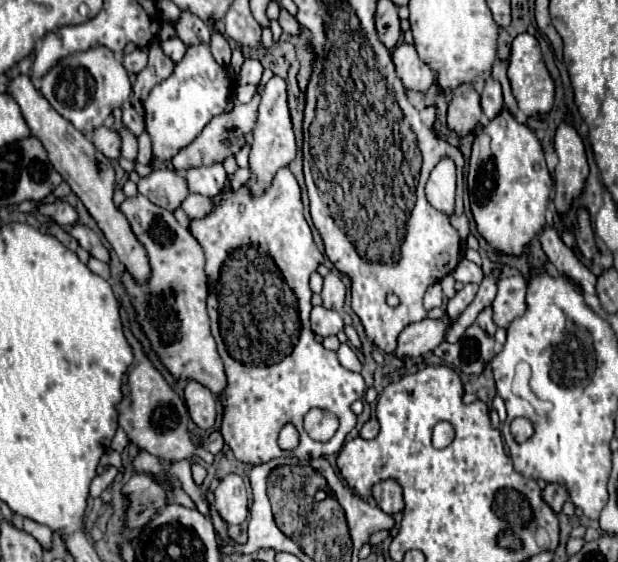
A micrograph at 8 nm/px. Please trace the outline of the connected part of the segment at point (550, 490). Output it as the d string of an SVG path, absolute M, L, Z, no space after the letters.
M548 483L546 489L542 491L542 497L544 497L544 501L546 501L556 513L560 513L560 511L562 511L562 505L564 505L564 501L570 497L570 493L568 493L568 489L562 487L560 483Z

